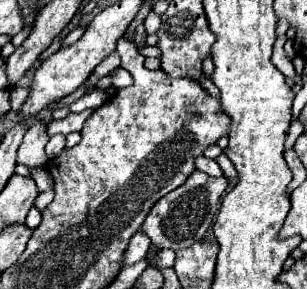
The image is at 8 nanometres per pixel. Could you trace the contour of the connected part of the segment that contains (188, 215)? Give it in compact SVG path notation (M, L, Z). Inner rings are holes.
M194 171L178 189L170 191L166 197L162 197L148 213L142 231L146 231L146 235L152 239L152 243L160 249L168 247L168 249L184 249L190 247L192 243L202 241L202 237L206 235L208 227L212 225L220 199L224 195L228 187L228 179L222 177L210 177L202 171Z

